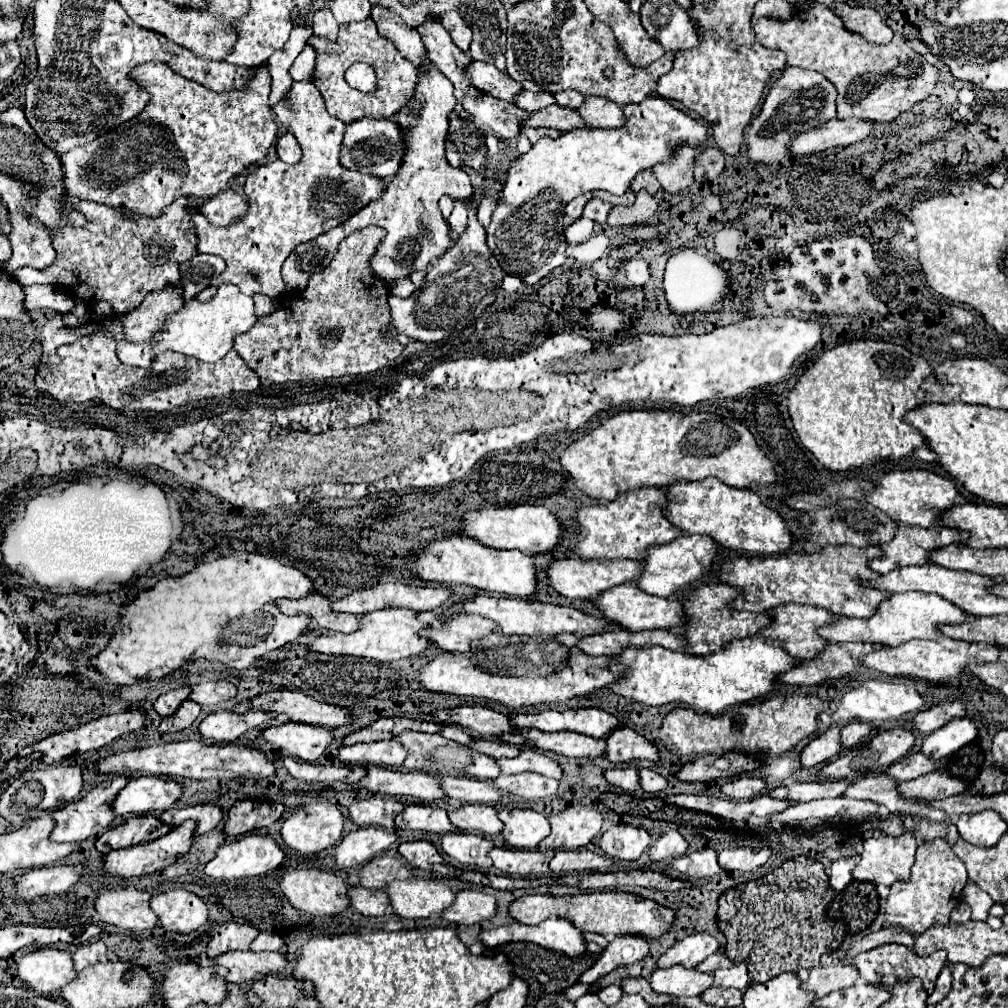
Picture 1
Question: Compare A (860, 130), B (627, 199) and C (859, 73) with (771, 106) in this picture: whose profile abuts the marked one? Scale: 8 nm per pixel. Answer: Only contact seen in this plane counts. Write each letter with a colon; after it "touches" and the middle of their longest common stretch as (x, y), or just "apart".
A: touches (806, 131)
B: apart
C: touches (824, 77)

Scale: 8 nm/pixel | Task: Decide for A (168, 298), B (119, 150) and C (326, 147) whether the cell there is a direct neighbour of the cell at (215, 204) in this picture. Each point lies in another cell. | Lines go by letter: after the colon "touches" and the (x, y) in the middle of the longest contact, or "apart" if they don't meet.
A: apart
B: touches (217, 193)
C: touches (228, 224)

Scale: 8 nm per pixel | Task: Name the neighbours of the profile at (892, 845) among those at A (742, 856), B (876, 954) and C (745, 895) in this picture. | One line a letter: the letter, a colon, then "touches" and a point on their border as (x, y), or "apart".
A: apart
B: apart
C: touches (864, 882)

